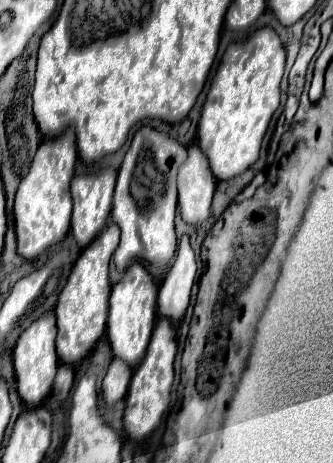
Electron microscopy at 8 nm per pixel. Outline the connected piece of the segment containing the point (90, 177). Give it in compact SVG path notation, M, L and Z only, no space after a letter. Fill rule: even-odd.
M106 168L98 174L82 174L72 180L72 236L80 248L88 246L106 226L118 172Z

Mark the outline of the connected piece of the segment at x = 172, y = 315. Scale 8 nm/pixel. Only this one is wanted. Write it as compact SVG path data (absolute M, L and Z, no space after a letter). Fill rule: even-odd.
M182 236L174 264L168 270L158 292L158 314L170 318L174 326L178 326L178 322L184 318L190 306L190 294L192 294L196 270L198 266L190 240L188 236Z

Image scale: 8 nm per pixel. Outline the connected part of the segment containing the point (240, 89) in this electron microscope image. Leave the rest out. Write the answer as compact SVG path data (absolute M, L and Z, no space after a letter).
M272 28L256 30L246 42L230 44L222 64L212 78L202 118L198 124L198 144L210 160L218 180L230 180L246 172L260 154L260 144L272 114L280 106L280 80L284 76L286 50Z

